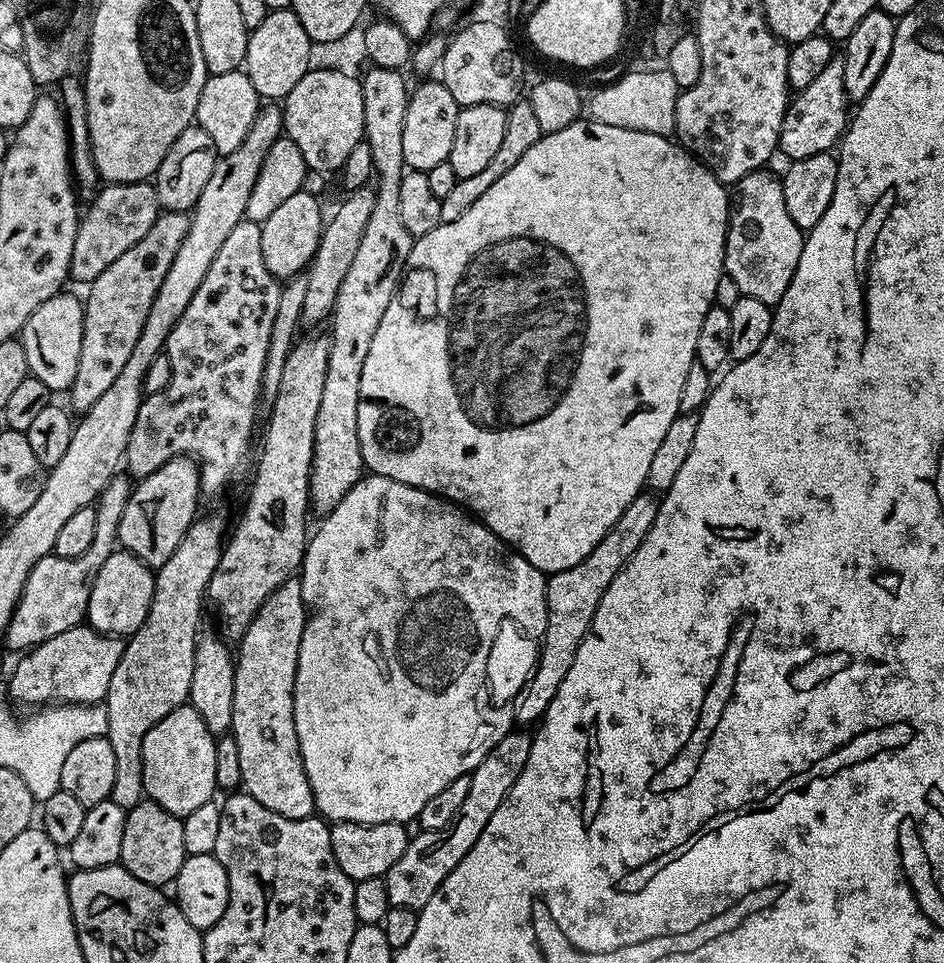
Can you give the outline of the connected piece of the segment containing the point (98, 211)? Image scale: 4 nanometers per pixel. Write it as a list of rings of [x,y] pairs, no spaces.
[[[148,182],[108,184],[101,187],[91,200],[92,205],[88,209],[85,207],[80,217],[78,234],[74,238],[74,254],[70,258],[71,279],[84,286],[91,285],[106,266],[114,266],[130,246],[142,242],[162,211],[155,187]]]

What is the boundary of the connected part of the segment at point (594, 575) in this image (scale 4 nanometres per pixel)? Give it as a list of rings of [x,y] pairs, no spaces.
[[[655,495],[636,496],[634,502],[622,510],[622,518],[610,526],[606,538],[602,538],[602,542],[598,542],[598,546],[594,546],[594,550],[586,554],[578,566],[553,572],[547,577],[548,617],[546,630],[538,644],[536,668],[531,680],[522,686],[522,690],[518,690],[510,705],[513,721],[517,725],[532,726],[543,720],[550,702],[554,702],[554,694],[558,694],[558,686],[562,686],[562,678],[566,678],[566,673],[574,663],[574,654],[582,638],[590,630],[590,622],[598,610],[598,602],[602,602],[602,594],[606,594],[606,586],[614,582],[628,559],[636,555],[638,546],[642,546],[646,534],[650,534],[650,526],[654,526],[654,518],[658,518],[659,509],[660,500]]]

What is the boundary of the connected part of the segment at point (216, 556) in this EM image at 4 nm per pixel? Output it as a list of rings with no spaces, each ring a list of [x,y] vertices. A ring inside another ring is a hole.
[[[197,515],[192,521],[182,542],[174,549],[174,554],[166,558],[161,568],[155,569],[156,585],[154,598],[148,607],[146,622],[138,631],[127,637],[124,653],[118,662],[118,670],[114,670],[114,678],[110,678],[110,690],[106,697],[108,709],[108,731],[106,733],[110,746],[114,749],[114,790],[110,799],[125,810],[132,808],[145,799],[142,782],[142,742],[150,730],[170,710],[186,703],[190,694],[190,677],[194,675],[194,650],[196,637],[201,631],[200,611],[206,608],[208,583],[220,561],[220,555],[226,543],[224,520],[220,516]]]

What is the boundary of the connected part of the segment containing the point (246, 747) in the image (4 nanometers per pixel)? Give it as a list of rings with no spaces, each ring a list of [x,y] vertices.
[[[299,579],[288,580],[258,610],[250,622],[246,634],[238,641],[235,653],[236,677],[234,678],[234,718],[232,735],[238,744],[238,757],[242,766],[241,785],[243,791],[254,797],[266,810],[282,814],[282,818],[301,820],[316,812],[314,794],[306,778],[302,754],[298,746],[298,730],[294,726],[294,682],[298,666],[298,650],[304,633],[304,623],[309,613],[306,611],[304,595]]]

